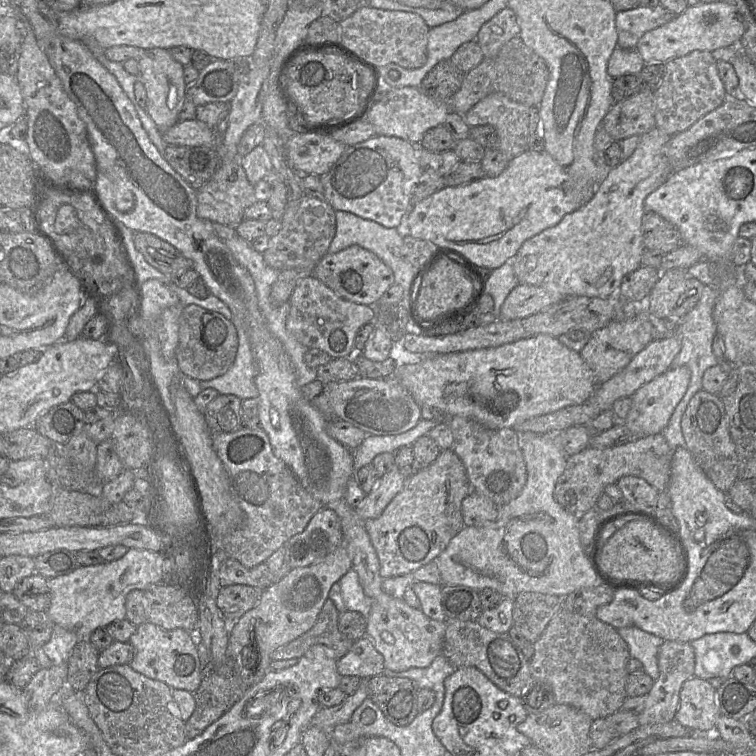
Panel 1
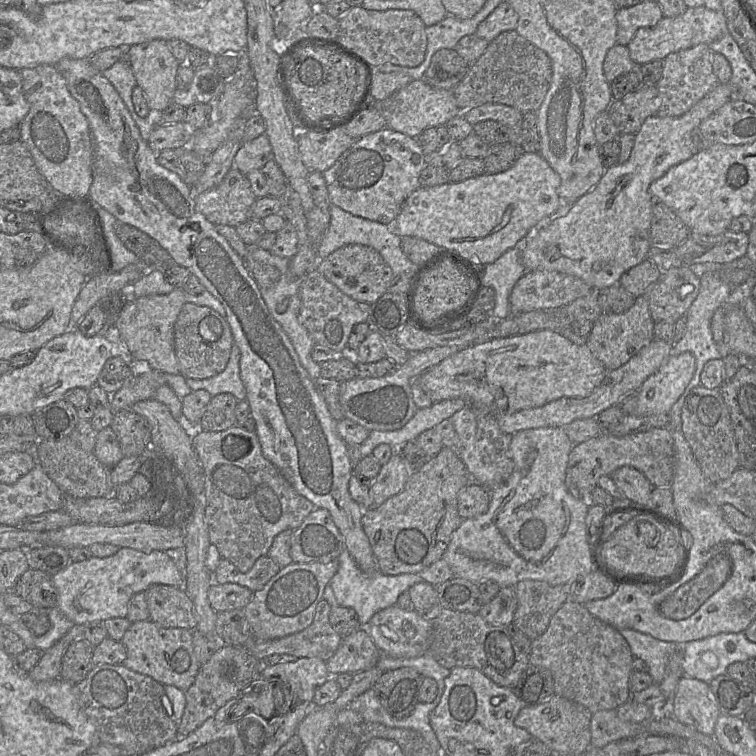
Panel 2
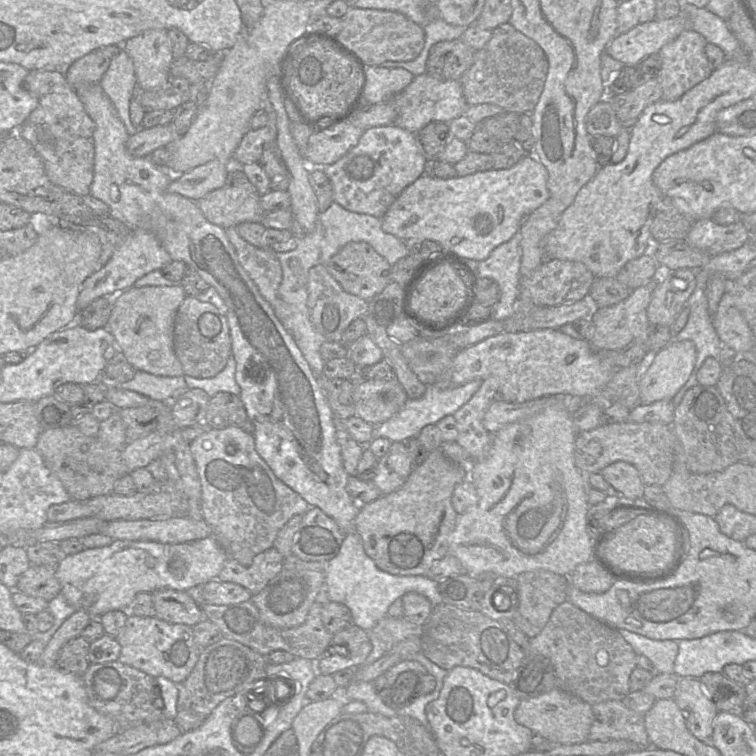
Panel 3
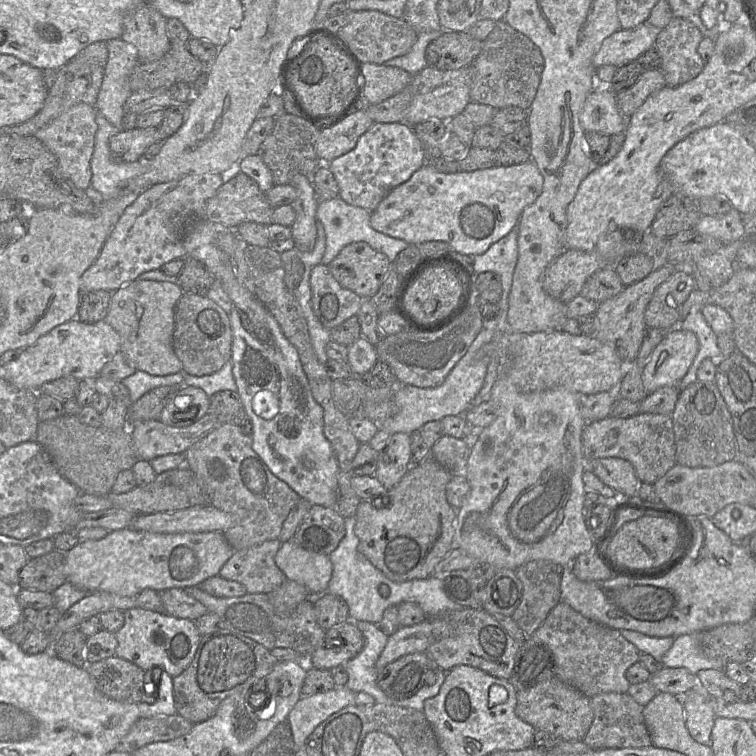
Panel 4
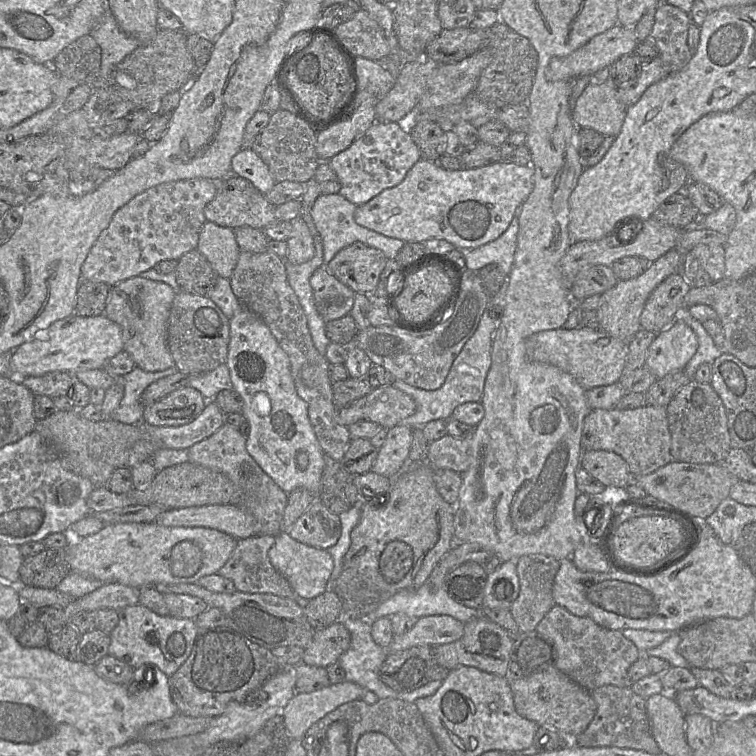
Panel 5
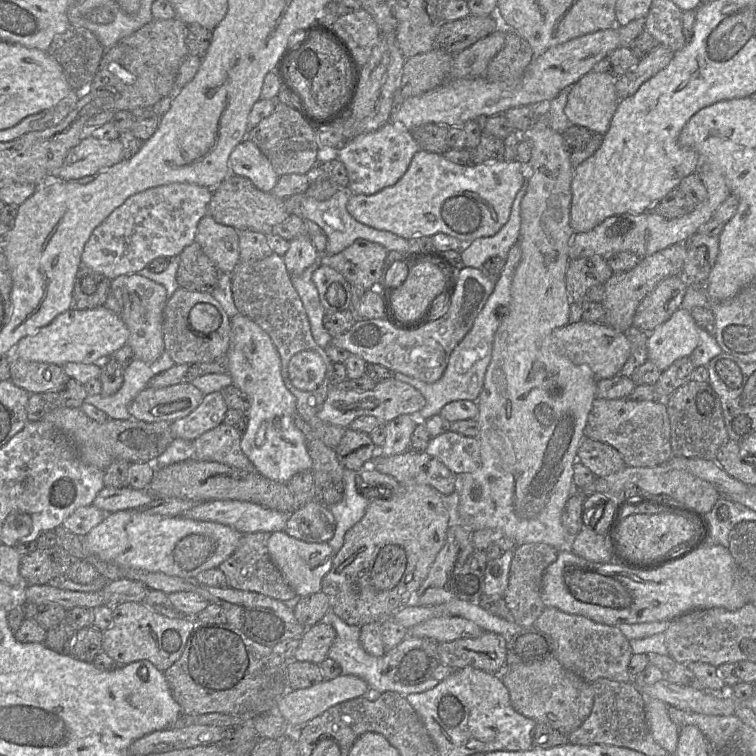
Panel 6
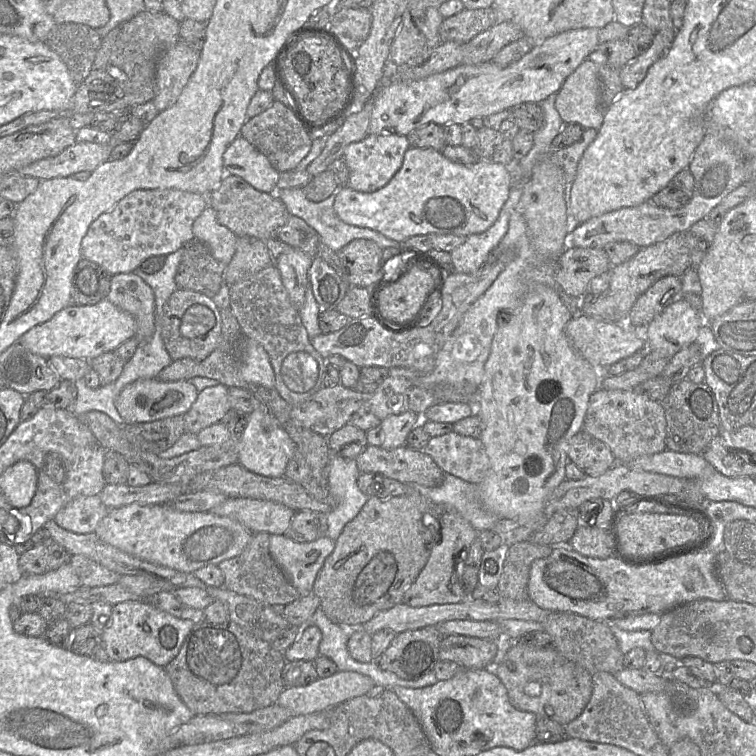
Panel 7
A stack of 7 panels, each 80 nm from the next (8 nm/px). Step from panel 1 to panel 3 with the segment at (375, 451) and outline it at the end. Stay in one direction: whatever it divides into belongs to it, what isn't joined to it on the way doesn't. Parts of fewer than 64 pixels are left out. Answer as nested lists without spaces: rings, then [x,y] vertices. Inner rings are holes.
[[[476,379],[461,386],[445,389],[440,389],[436,384],[427,385],[422,397],[417,399],[408,398],[404,406],[393,417],[379,425],[375,425],[372,431],[372,440],[382,437],[389,439],[391,442],[406,442],[413,437],[418,437],[423,427],[437,424],[443,417],[453,415],[466,404],[478,391],[482,382],[483,380]]]

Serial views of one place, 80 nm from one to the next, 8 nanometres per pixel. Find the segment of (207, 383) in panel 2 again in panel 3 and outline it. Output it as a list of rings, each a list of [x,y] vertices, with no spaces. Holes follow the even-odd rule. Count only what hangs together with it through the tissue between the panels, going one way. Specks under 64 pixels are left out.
[[[231,354],[224,369],[211,378],[194,378],[184,374],[184,380],[189,389],[199,388],[204,390],[209,397],[213,397],[218,392],[228,392],[239,396],[240,386],[235,380],[236,361]]]

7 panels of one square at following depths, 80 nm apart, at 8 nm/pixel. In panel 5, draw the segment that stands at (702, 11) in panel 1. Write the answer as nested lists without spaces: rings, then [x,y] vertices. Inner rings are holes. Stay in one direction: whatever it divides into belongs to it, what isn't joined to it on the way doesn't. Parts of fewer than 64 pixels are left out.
[[[619,24],[607,31],[594,36],[585,45],[565,57],[553,58],[546,70],[549,81],[571,80],[583,76],[592,76],[598,70],[609,67],[623,55],[634,53],[639,40],[633,28],[626,28]]]

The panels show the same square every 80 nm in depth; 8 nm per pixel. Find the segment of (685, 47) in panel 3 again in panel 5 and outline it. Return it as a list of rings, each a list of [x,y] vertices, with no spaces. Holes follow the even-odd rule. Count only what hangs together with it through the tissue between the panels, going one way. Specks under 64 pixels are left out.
[[[660,2],[655,8],[655,22],[650,37],[671,72],[683,69],[694,54],[687,43],[692,22],[690,14],[669,3]]]

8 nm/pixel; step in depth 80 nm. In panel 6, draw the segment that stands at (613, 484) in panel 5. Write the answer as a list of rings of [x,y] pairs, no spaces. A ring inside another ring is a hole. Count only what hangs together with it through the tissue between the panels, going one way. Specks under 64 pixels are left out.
[[[584,437],[579,445],[577,461],[597,477],[608,476],[627,466],[622,455],[616,449],[607,443],[587,437]]]

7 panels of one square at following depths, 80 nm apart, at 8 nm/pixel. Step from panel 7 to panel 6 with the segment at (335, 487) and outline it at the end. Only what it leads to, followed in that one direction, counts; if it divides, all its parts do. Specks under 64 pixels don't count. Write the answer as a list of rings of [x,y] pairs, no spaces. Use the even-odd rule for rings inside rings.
[[[344,468],[343,498],[329,507],[336,522],[334,536],[327,542],[333,550],[333,556],[341,549],[345,533],[363,517],[369,504],[369,499],[363,496],[356,487],[356,474],[357,471]]]

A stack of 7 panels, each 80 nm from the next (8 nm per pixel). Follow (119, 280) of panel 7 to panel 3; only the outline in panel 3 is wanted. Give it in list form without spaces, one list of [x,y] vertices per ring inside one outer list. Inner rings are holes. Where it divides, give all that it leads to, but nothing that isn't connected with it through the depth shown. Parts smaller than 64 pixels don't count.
[[[182,286],[131,287],[113,298],[106,328],[113,335],[116,346],[136,371],[155,376],[183,376],[173,344],[174,320],[186,293]]]

